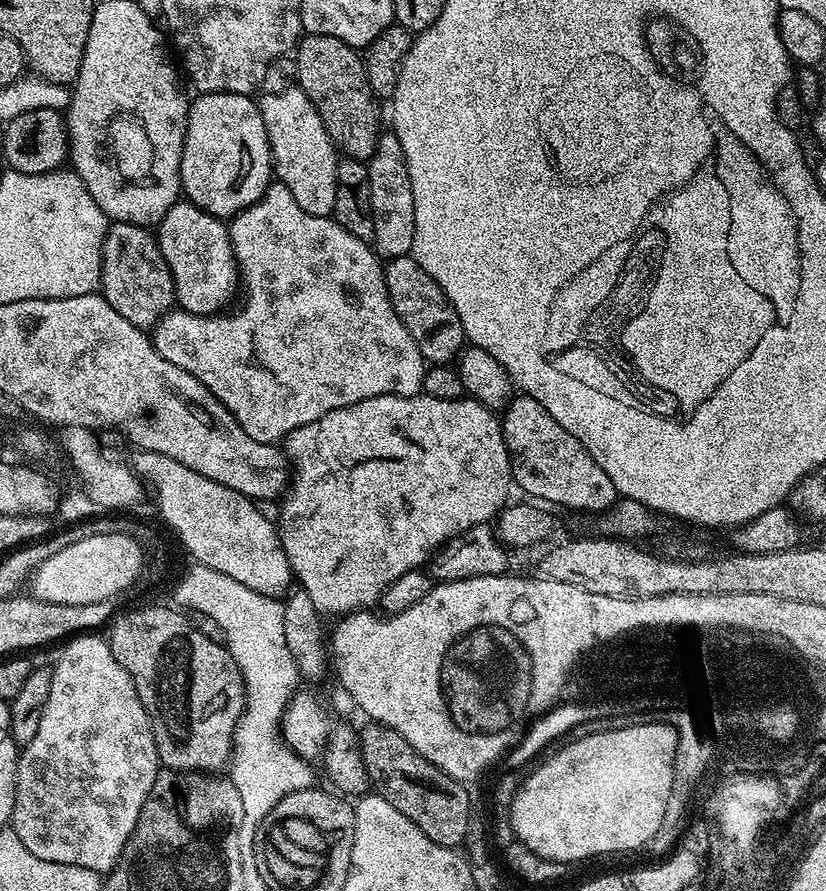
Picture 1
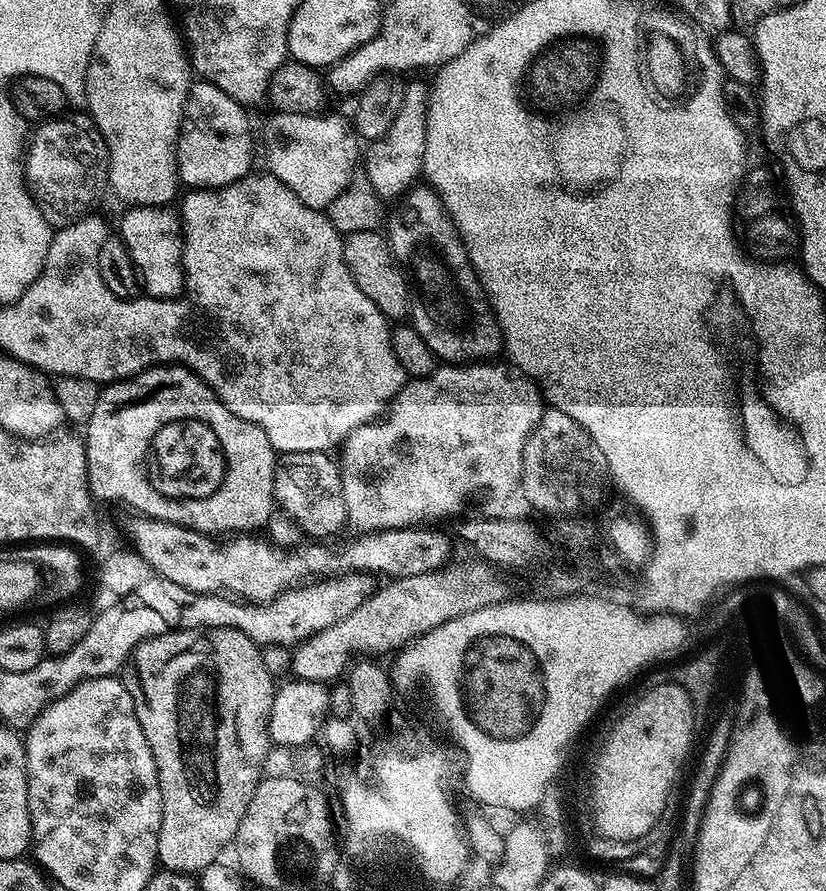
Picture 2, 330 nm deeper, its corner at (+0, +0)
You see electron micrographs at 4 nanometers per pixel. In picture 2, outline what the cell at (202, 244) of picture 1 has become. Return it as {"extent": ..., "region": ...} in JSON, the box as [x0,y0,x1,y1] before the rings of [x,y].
{"extent":[118,204,185,299],"region":[[[137,204],[127,209],[128,213],[120,220],[120,232],[118,238],[123,242],[132,265],[136,267],[136,275],[140,278],[143,291],[149,297],[158,299],[170,299],[177,297],[185,291],[183,268],[183,238],[181,236],[181,224],[179,215],[171,207],[142,206]]]}

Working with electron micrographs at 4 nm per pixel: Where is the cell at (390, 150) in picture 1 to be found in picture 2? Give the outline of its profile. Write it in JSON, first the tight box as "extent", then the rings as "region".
{"extent":[362,80,429,198],"region":[[[416,80],[409,83],[404,90],[402,106],[398,110],[398,118],[386,130],[382,138],[371,141],[367,145],[368,153],[363,153],[362,170],[370,178],[374,190],[378,190],[381,198],[398,198],[421,179],[426,150],[426,122],[428,121],[429,85]]]}

